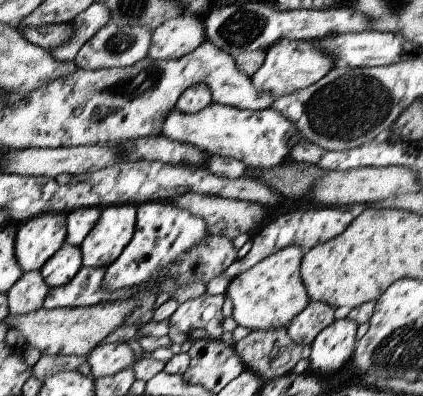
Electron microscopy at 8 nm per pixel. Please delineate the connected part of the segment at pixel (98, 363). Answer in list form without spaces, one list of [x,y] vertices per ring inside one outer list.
[[[106,343],[97,345],[88,355],[90,376],[94,380],[117,374],[127,366],[133,366],[135,356],[127,343]]]

